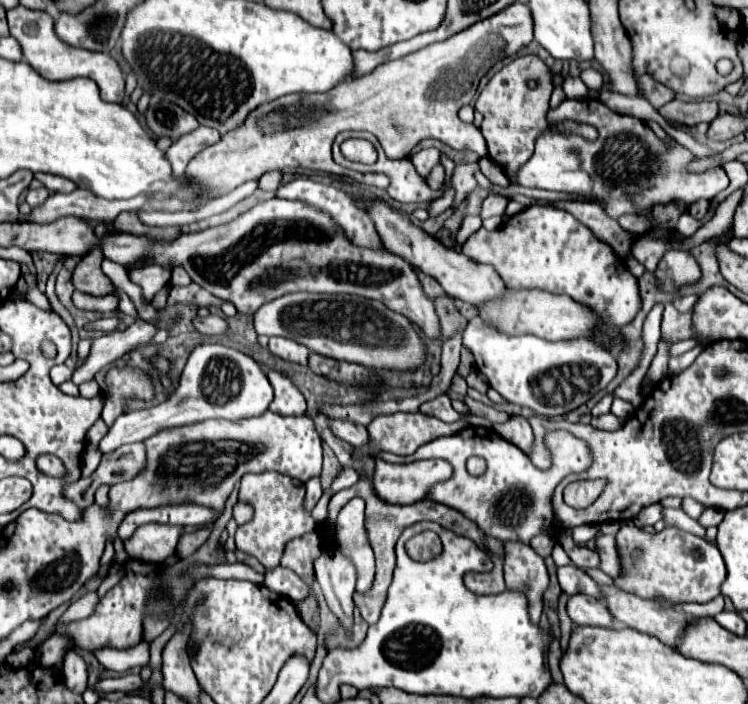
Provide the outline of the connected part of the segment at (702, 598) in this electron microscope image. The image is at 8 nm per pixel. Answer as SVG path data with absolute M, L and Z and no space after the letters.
M629 521L621 523L621 531L617 533L617 545L621 551L623 575L615 579L615 583L623 591L631 591L645 599L665 597L671 603L707 603L721 595L721 583L727 577L723 557L717 545L693 533L665 527L661 533L649 535L643 529L635 527L633 521Z

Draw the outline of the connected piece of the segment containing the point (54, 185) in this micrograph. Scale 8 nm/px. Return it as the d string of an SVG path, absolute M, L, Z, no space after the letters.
M35 173L35 179L41 181L49 191L61 191L61 193L69 193L75 191L75 183L69 183L69 179L59 177L59 175L51 175L51 173Z

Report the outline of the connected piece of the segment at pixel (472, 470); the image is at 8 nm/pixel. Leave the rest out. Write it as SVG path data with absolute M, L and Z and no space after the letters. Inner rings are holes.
M473 456L468 459L467 470L471 475L473 476L483 475L485 469L486 469L486 463L484 459L477 456Z

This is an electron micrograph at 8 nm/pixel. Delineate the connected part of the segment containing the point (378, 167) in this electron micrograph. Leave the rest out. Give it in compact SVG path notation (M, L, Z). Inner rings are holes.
M361 133L365 139L369 139L377 151L379 151L379 159L373 163L373 165L361 165L361 163L351 163L349 169L355 169L355 171L377 171L377 173L385 173L389 179L391 179L391 185L387 187L387 193L393 201L399 201L399 203L429 203L437 197L441 197L443 189L441 191L431 191L427 187L427 183L417 175L413 163L409 159L389 159L385 155L385 151L381 149L381 145L377 143L377 139L369 133Z

